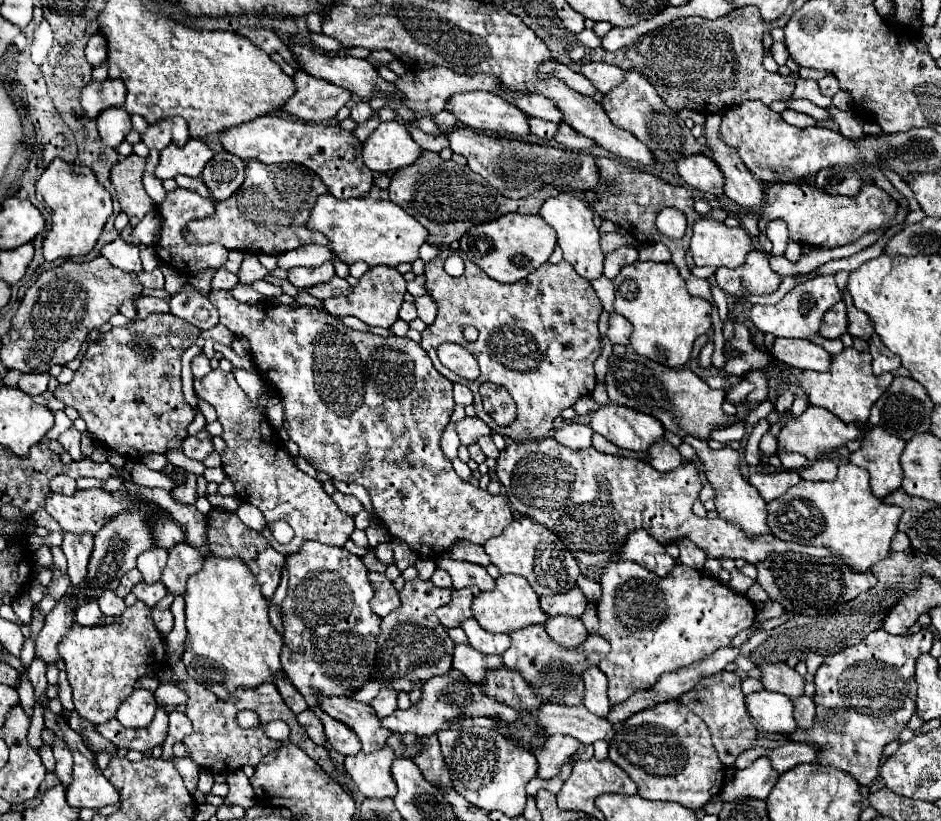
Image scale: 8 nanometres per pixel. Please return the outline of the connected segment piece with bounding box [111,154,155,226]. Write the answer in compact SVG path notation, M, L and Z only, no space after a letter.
M137 154L123 158L111 168L111 182L117 190L121 210L129 216L131 226L137 226L141 218L155 208L153 200L147 196L141 182L143 170L145 170L145 160L139 158Z

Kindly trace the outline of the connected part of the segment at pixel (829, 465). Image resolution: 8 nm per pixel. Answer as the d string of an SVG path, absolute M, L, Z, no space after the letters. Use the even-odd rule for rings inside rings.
M821 458L821 460L811 462L807 468L801 468L799 470L799 476L803 480L815 480L815 482L823 480L823 482L831 482L837 476L837 464L833 460Z

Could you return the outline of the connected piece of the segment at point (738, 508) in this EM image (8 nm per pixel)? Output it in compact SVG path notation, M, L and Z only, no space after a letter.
M683 436L683 442L691 444L699 456L699 460L705 464L705 474L711 482L711 486L715 488L715 506L717 512L723 520L737 524L743 534L747 538L757 538L757 536L765 536L771 534L769 532L769 524L767 524L767 504L765 500L761 500L761 494L741 478L739 472L739 452L725 446L723 450L711 450L707 446L707 440L701 440L697 436Z

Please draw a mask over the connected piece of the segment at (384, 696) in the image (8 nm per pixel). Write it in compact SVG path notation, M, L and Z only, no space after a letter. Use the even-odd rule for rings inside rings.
M383 686L379 690L379 694L377 694L377 698L371 702L371 706L375 708L375 712L377 712L379 718L389 716L391 712L397 710L397 692L393 692L393 688L385 688Z

